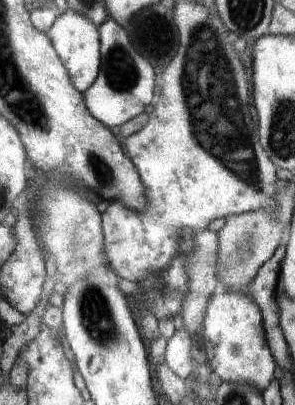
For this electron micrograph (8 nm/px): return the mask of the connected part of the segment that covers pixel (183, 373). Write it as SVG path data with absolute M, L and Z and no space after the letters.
M185 327L183 330L175 331L167 341L165 362L168 368L182 380L187 380L193 372L191 346L193 346L193 340Z

